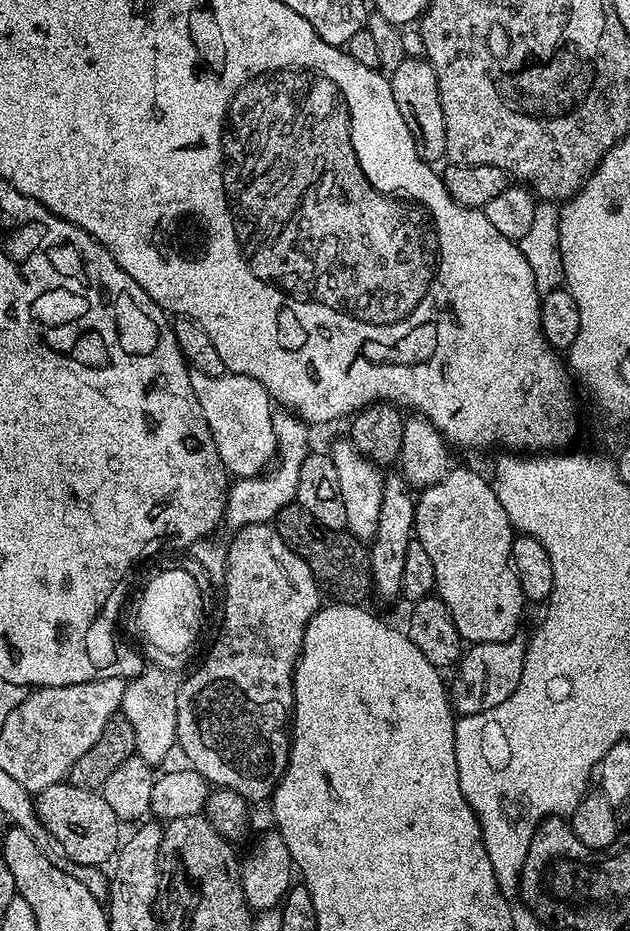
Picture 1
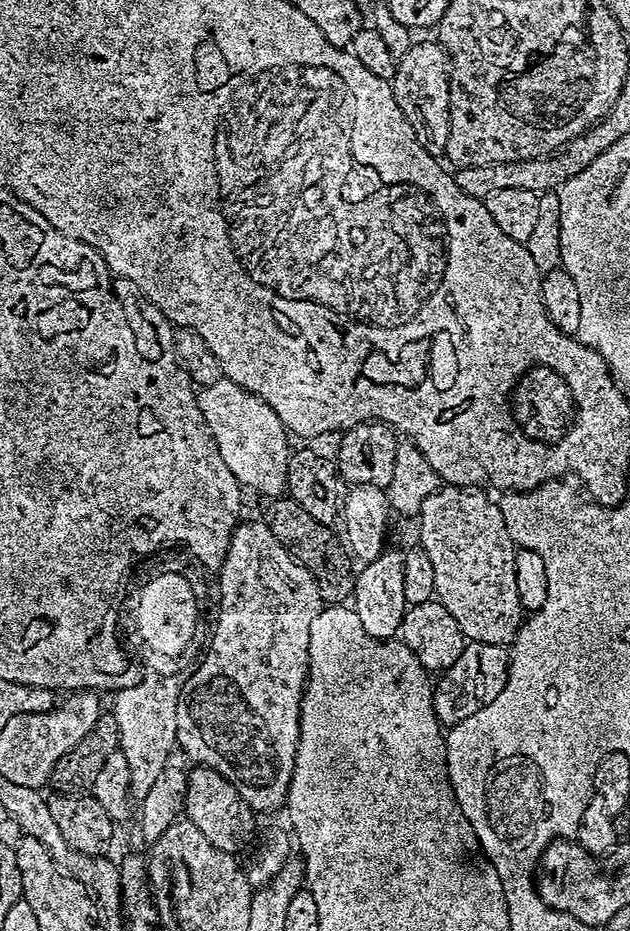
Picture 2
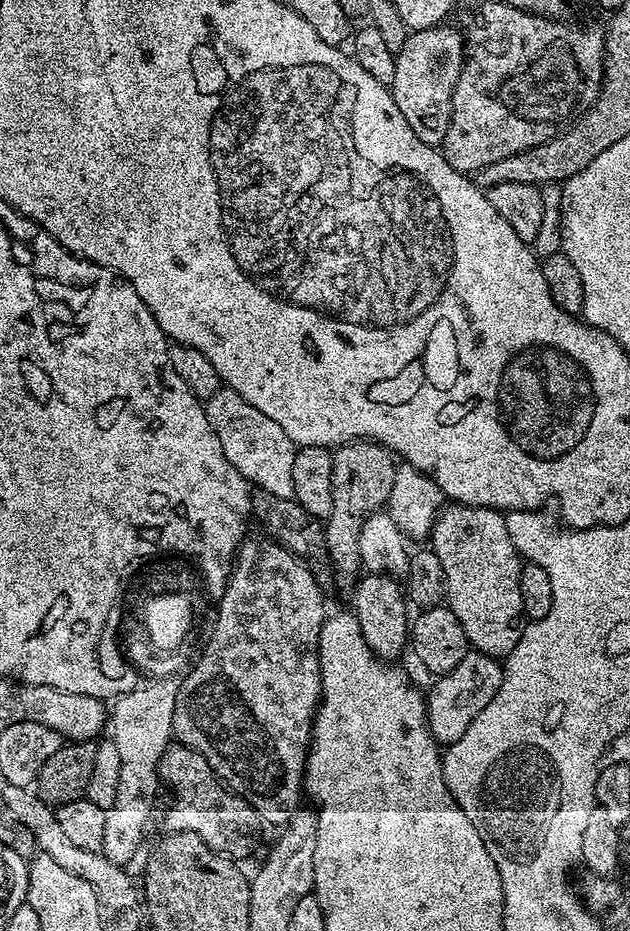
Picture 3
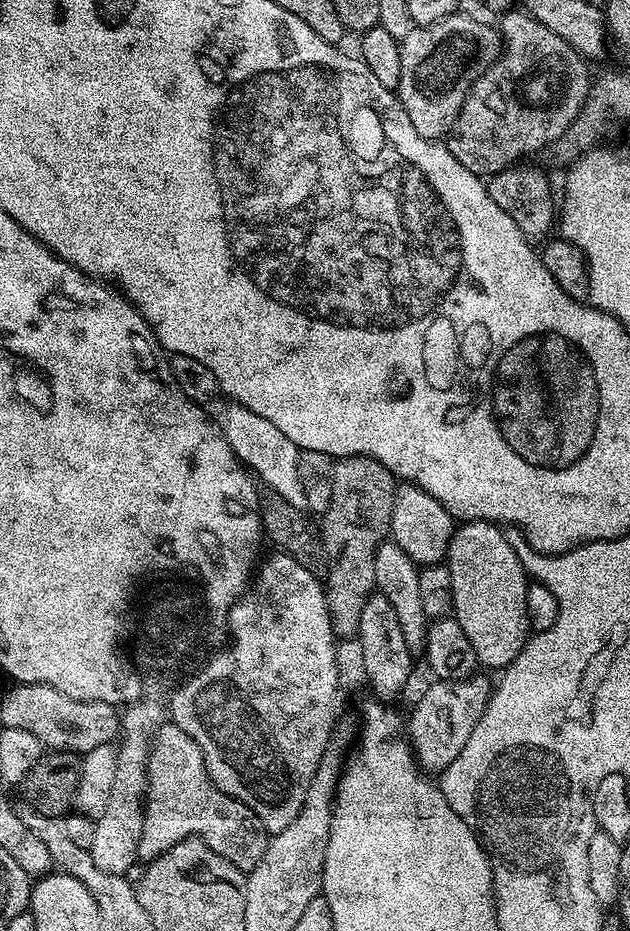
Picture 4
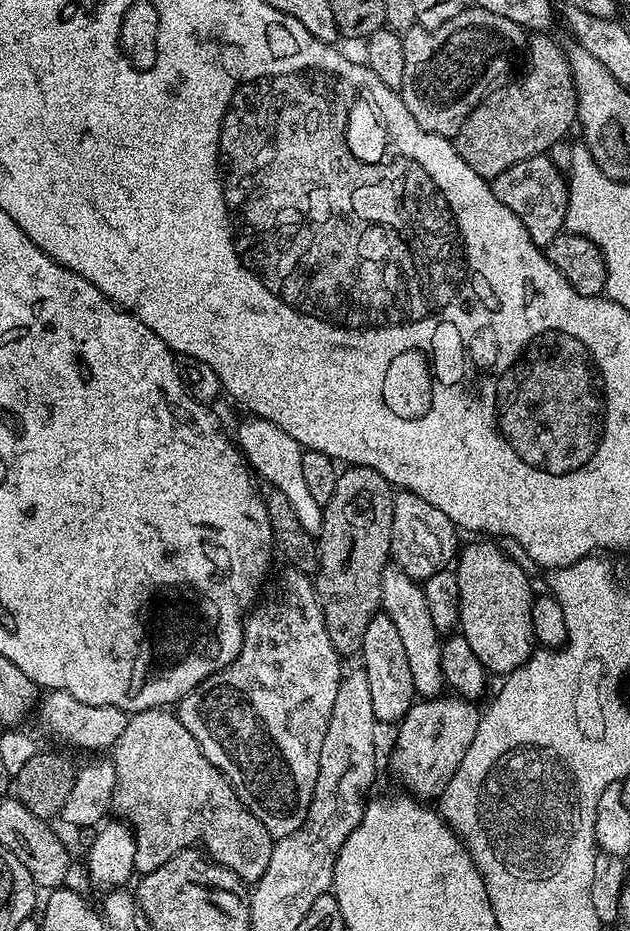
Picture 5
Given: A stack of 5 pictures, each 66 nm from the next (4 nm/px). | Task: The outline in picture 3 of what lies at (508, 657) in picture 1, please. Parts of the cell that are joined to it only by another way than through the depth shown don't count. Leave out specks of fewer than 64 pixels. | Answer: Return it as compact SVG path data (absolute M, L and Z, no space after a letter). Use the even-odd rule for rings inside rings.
M469 650L466 658L454 666L444 676L435 681L436 685L426 696L428 705L428 729L432 737L441 746L453 744L462 734L466 734L466 726L482 714L486 706L490 706L490 698L498 694L498 686L504 681L504 669L501 661L495 656L487 656L485 652Z

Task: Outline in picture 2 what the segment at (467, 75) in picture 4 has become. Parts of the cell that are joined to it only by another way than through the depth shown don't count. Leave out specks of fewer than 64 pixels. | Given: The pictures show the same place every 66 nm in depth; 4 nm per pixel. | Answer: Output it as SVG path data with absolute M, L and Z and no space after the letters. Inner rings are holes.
M431 39L414 42L406 54L396 61L396 72L390 81L392 99L398 102L400 114L410 122L414 138L437 158L444 156L444 147L450 134L450 94L448 93L449 59L439 43Z

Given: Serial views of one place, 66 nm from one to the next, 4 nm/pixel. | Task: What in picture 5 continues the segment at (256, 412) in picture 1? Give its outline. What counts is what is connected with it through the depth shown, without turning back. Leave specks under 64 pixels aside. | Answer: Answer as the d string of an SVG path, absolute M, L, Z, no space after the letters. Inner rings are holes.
M247 418L236 428L235 443L238 445L245 461L254 469L257 477L272 483L285 495L294 510L294 518L299 522L302 530L311 534L319 533L324 517L324 509L314 502L310 490L302 474L302 454L305 449L286 430L274 426L274 422L259 418Z

